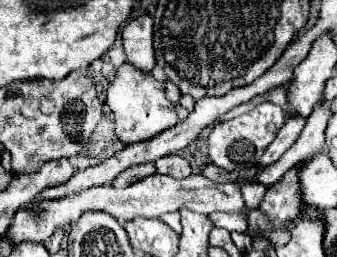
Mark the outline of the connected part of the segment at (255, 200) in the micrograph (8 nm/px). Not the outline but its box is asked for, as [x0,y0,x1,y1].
[247,182,267,208]

